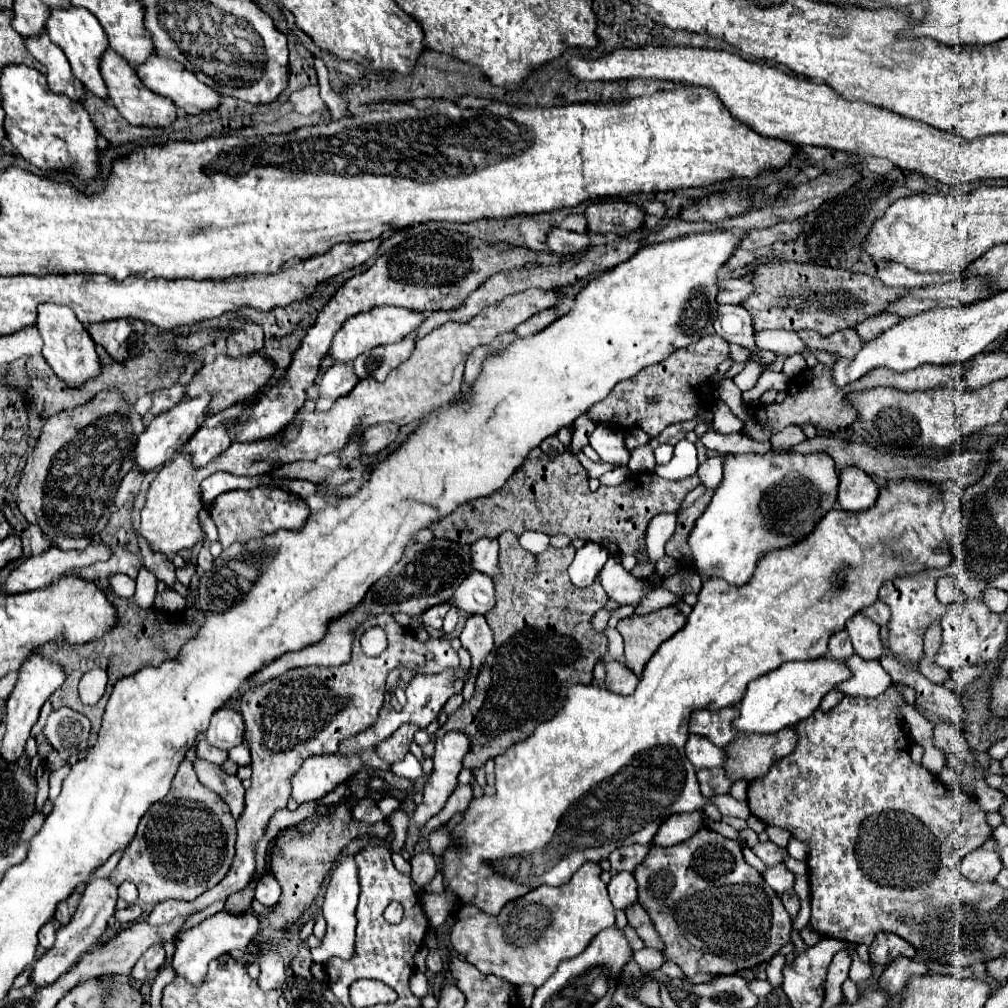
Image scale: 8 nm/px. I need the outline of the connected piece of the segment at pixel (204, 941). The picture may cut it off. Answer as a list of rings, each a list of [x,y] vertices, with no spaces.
[[[215,913],[213,917],[205,919],[203,923],[195,925],[193,929],[179,935],[175,955],[173,955],[173,971],[175,975],[185,977],[193,987],[201,985],[201,981],[207,975],[207,967],[213,959],[219,955],[225,955],[229,951],[247,949],[247,943],[257,935],[259,921],[253,915],[229,915],[229,913]]]

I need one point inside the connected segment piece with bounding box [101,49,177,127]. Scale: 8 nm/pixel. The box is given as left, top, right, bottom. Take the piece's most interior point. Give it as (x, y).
(138, 105)

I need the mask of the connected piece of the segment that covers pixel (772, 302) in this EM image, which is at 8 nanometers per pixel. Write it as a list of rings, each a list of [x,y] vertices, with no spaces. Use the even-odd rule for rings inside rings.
[[[769,261],[767,265],[757,267],[753,279],[757,291],[755,295],[747,297],[743,307],[753,315],[755,331],[761,331],[763,325],[763,329],[813,329],[823,335],[831,335],[839,329],[853,327],[855,323],[881,313],[887,303],[891,303],[899,293],[905,291],[903,287],[885,287],[871,275],[789,261]],[[819,277],[825,279],[825,285],[815,285],[813,279]]]

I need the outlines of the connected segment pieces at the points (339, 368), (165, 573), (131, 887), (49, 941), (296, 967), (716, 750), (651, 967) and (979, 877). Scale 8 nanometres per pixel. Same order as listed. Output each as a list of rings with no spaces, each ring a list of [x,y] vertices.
[[[333,365],[331,369],[327,369],[327,373],[323,375],[321,383],[315,387],[313,397],[317,403],[319,411],[327,411],[335,405],[335,401],[343,395],[347,395],[355,385],[357,385],[357,375],[353,371],[351,365]]]
[[[139,541],[139,547],[141,547],[141,553],[143,553],[143,563],[149,571],[153,571],[157,575],[159,581],[163,581],[169,589],[173,589],[173,583],[175,583],[175,565],[171,563],[169,557],[163,557],[159,553],[153,553],[149,549],[149,543],[147,541]]]
[[[123,881],[123,883],[119,885],[119,897],[125,899],[127,903],[135,903],[135,901],[137,901],[137,887],[135,887],[135,883]]]
[[[53,923],[43,925],[43,929],[39,931],[39,945],[43,945],[45,949],[51,949],[51,945],[55,943],[55,933],[57,929],[53,927]]]
[[[311,934],[305,942],[303,942],[298,949],[298,954],[295,956],[290,964],[290,968],[293,972],[303,977],[304,979],[311,981],[314,979],[310,967],[312,965],[312,958],[310,954],[310,948],[318,947],[321,945],[321,940]]]
[[[689,735],[689,741],[685,743],[685,753],[687,753],[687,759],[697,769],[721,767],[727,761],[727,751],[723,747],[713,745],[701,735]]]
[[[647,947],[634,952],[633,958],[646,974],[659,969],[665,962],[661,951]]]
[[[985,849],[971,851],[961,863],[963,875],[971,881],[995,881],[997,873],[1001,869],[1003,869],[1003,861],[1001,861],[999,853],[985,851]]]

